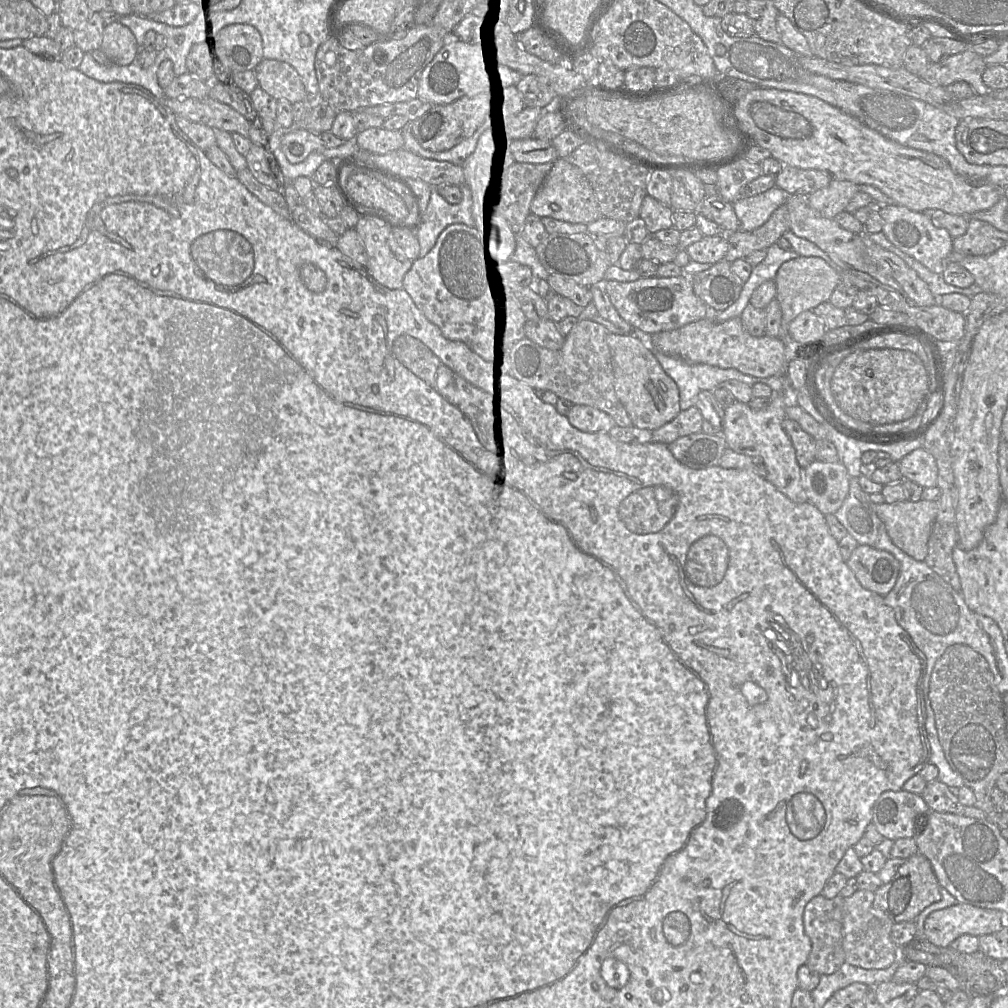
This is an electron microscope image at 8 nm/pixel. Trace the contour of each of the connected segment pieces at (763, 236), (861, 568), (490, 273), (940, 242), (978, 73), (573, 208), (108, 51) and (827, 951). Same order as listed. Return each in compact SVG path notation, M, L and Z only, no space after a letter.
M786 204L777 208L770 216L768 221L759 228L753 231L738 230L733 233L727 234L728 239L728 251L725 256L725 260L732 263L733 261L745 258L754 251L768 249L774 243L783 236L783 234L789 230L789 212Z
M858 545L847 565L867 590L886 596L900 574L899 561L889 552L868 545Z
M461 223L446 226L438 234L433 247L423 257L415 259L402 281L404 290L415 307L447 339L465 344L484 360L494 363L500 354L497 341L499 339L499 318L505 305L515 297L505 268L491 261L482 250L473 227Z
M898 204L882 205L880 216L885 221L883 233L899 249L912 256L934 273L942 274L953 253L953 237L945 228L936 227L923 212Z
M967 48L938 63L931 63L919 77L929 84L943 87L965 81L971 85L976 95L990 95L992 90L982 79L986 68L984 58Z
M559 158L554 162L552 170L532 202L531 212L542 218L552 217L565 222L587 225L603 217L590 182L567 158Z
M113 22L104 27L100 50L111 63L127 66L137 56L137 43L124 25Z
M819 894L812 898L804 908L804 930L812 943L812 948L806 964L812 971L819 975L834 973L845 962L842 924L843 903L844 898L840 895L834 898L826 898Z

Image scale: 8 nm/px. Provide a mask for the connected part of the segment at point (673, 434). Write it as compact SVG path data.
M694 405L680 413L670 422L652 431L653 441L670 444L676 439L702 432L704 418Z

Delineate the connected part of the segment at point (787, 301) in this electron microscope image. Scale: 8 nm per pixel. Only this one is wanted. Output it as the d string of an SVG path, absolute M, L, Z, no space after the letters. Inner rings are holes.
M799 256L784 262L775 277L776 297L782 310L781 339L786 342L785 359L788 363L796 357L793 348L796 343L788 338L790 323L802 312L814 310L819 304L830 301L830 297L840 283L840 273L825 260L814 256Z

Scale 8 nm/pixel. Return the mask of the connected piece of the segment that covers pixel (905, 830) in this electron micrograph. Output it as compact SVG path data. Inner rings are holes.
M905 790L883 792L873 806L872 823L893 841L915 837L916 823L928 820L930 809L923 797Z

